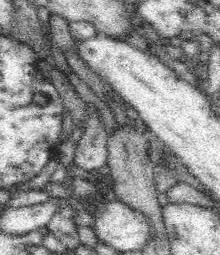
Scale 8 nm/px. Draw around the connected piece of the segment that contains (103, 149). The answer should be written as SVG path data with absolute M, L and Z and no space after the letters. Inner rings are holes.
M96 115L87 117L85 130L76 144L73 163L90 172L107 163L107 133Z

